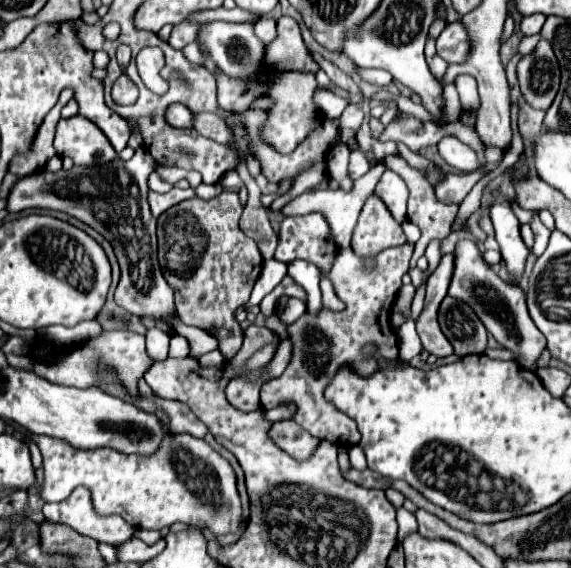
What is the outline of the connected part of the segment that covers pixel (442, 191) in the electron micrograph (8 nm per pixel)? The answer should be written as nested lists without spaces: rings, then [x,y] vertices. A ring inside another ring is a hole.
[[[482,170],[470,174],[446,174],[446,180],[436,186],[436,196],[446,204],[460,204],[472,190],[472,186],[484,176],[486,172]]]

